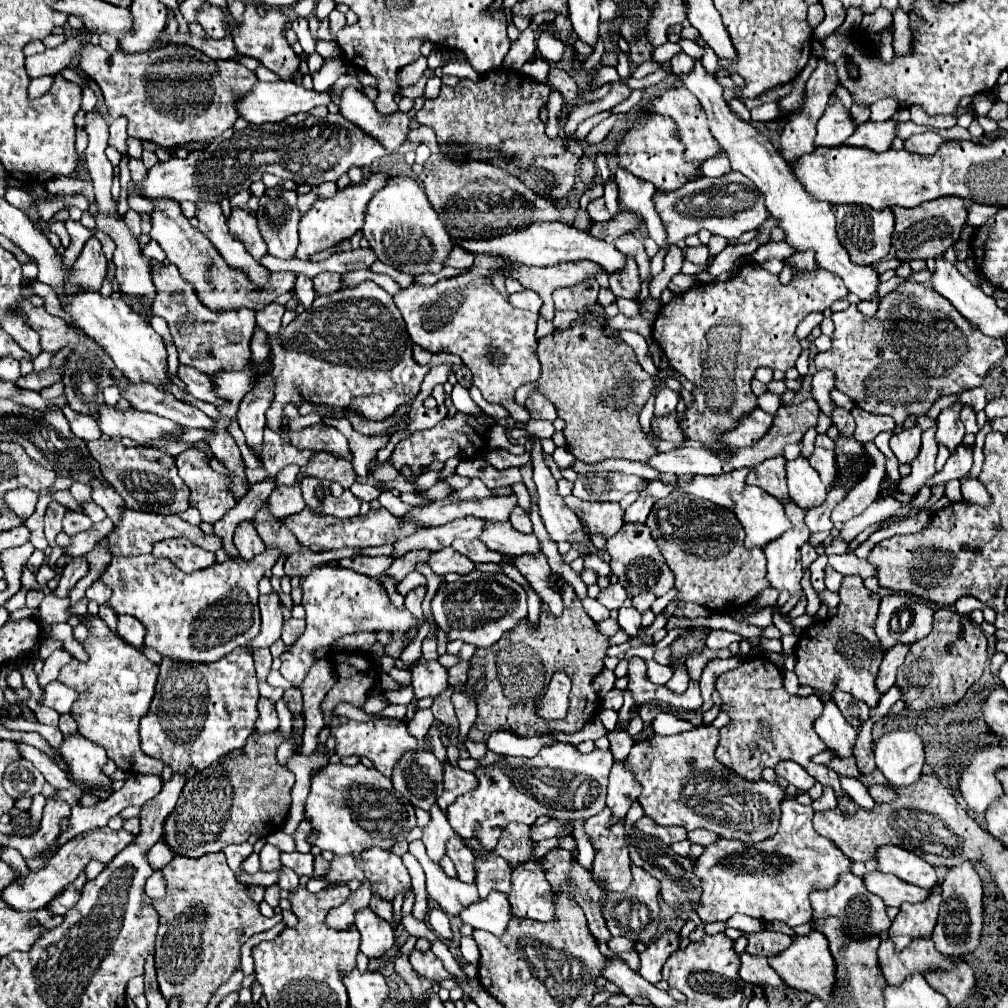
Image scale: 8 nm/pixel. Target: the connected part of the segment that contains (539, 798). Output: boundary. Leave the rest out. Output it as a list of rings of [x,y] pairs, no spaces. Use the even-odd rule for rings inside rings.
[[[553,744],[543,748],[535,758],[513,758],[505,756],[501,758],[499,764],[489,766],[489,768],[479,768],[475,776],[479,778],[479,786],[465,794],[459,796],[449,808],[447,808],[447,820],[453,826],[453,830],[461,838],[471,838],[477,836],[483,844],[485,850],[495,848],[499,830],[507,826],[507,822],[523,822],[523,824],[533,824],[537,816],[551,816],[559,820],[583,820],[599,812],[599,808],[605,808],[605,788],[607,788],[607,776],[609,768],[613,764],[613,754],[611,752],[601,752],[593,750],[591,754],[581,754],[575,746],[571,744]],[[475,822],[481,822],[481,830],[475,830]]]

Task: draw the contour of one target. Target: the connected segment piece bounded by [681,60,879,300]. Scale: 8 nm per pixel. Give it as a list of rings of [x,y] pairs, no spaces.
[[[699,60],[695,64],[695,70],[689,76],[681,76],[681,80],[685,88],[689,88],[705,108],[711,134],[721,144],[721,148],[725,148],[731,160],[731,168],[745,174],[765,196],[767,212],[773,220],[777,220],[777,228],[783,230],[785,242],[797,252],[815,250],[815,260],[819,268],[825,268],[835,276],[839,276],[845,282],[847,290],[857,298],[873,300],[879,288],[879,274],[871,266],[859,266],[851,262],[849,252],[837,240],[835,216],[831,212],[831,204],[809,198],[803,186],[793,178],[793,172],[785,164],[781,152],[765,136],[761,136],[749,122],[737,118],[737,114],[731,112],[729,104],[723,100],[723,88],[717,84],[717,80],[711,74],[703,72]]]

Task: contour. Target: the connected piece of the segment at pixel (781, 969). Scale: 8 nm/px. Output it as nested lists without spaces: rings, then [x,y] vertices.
[[[813,930],[807,936],[793,938],[793,944],[779,956],[769,958],[769,964],[791,988],[795,988],[799,992],[807,992],[819,1000],[831,1000],[833,984],[837,982],[837,964],[833,964],[833,954],[829,952],[829,942],[825,940],[825,936],[821,932]]]

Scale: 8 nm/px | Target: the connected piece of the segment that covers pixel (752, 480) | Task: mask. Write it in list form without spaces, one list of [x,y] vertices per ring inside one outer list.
[[[775,456],[775,458],[769,458],[769,460],[757,464],[749,472],[747,484],[757,486],[779,500],[789,502],[789,492],[787,492],[787,484],[785,484],[785,464],[787,464],[787,460],[783,456]]]

